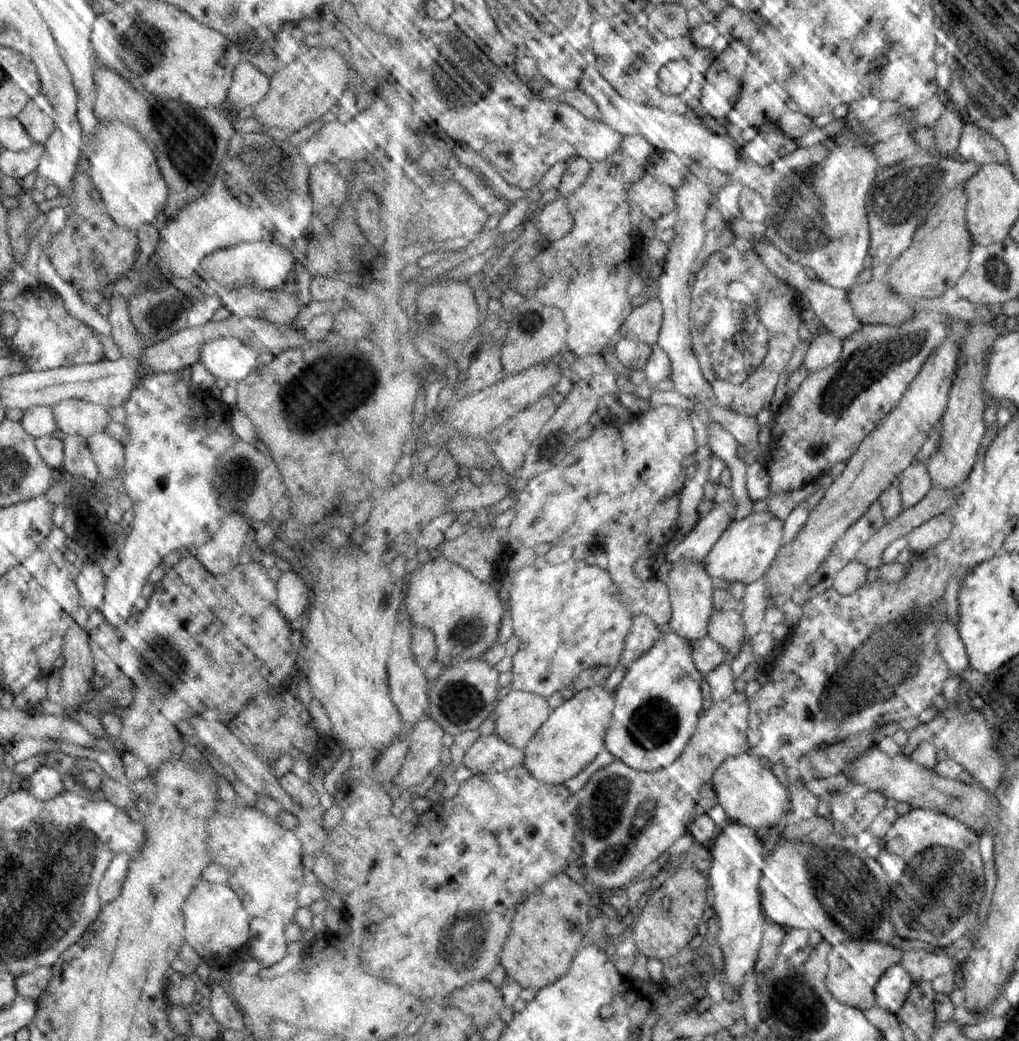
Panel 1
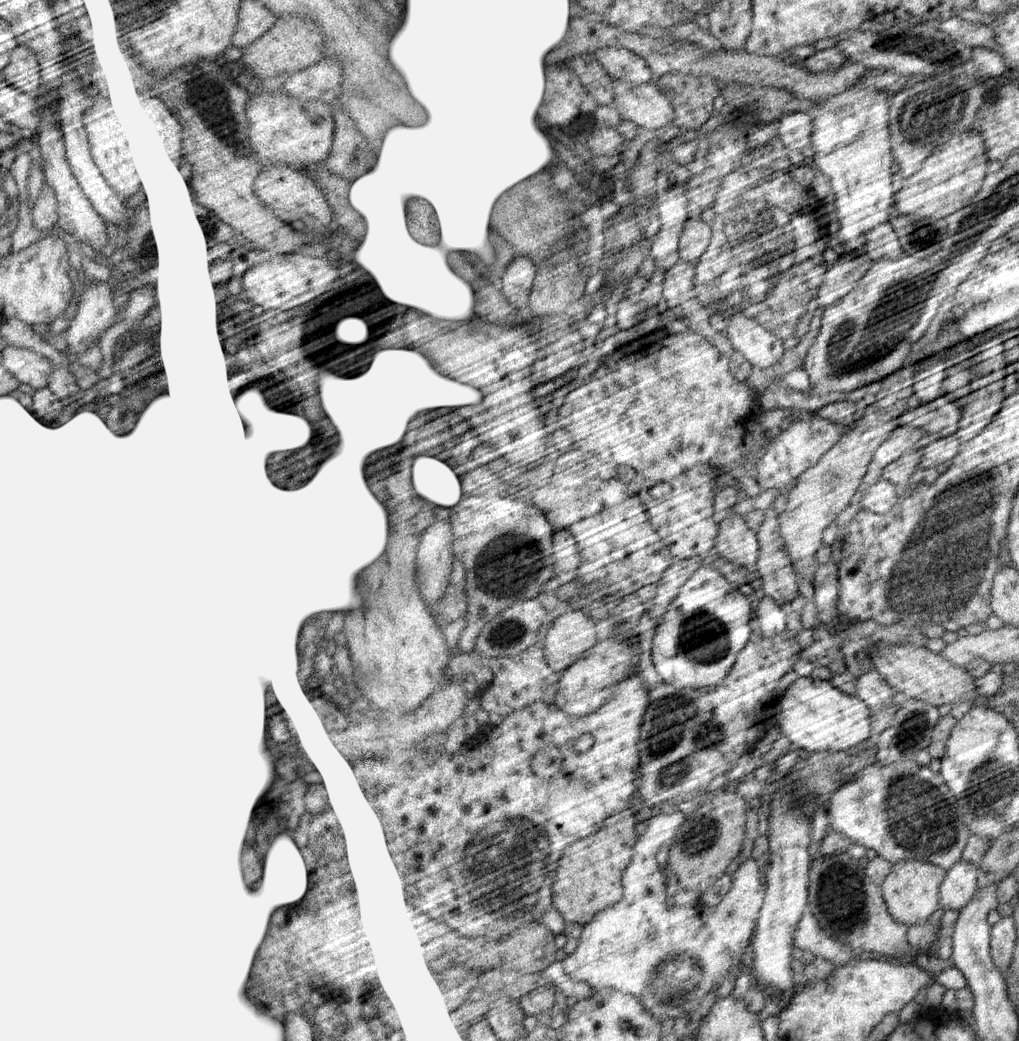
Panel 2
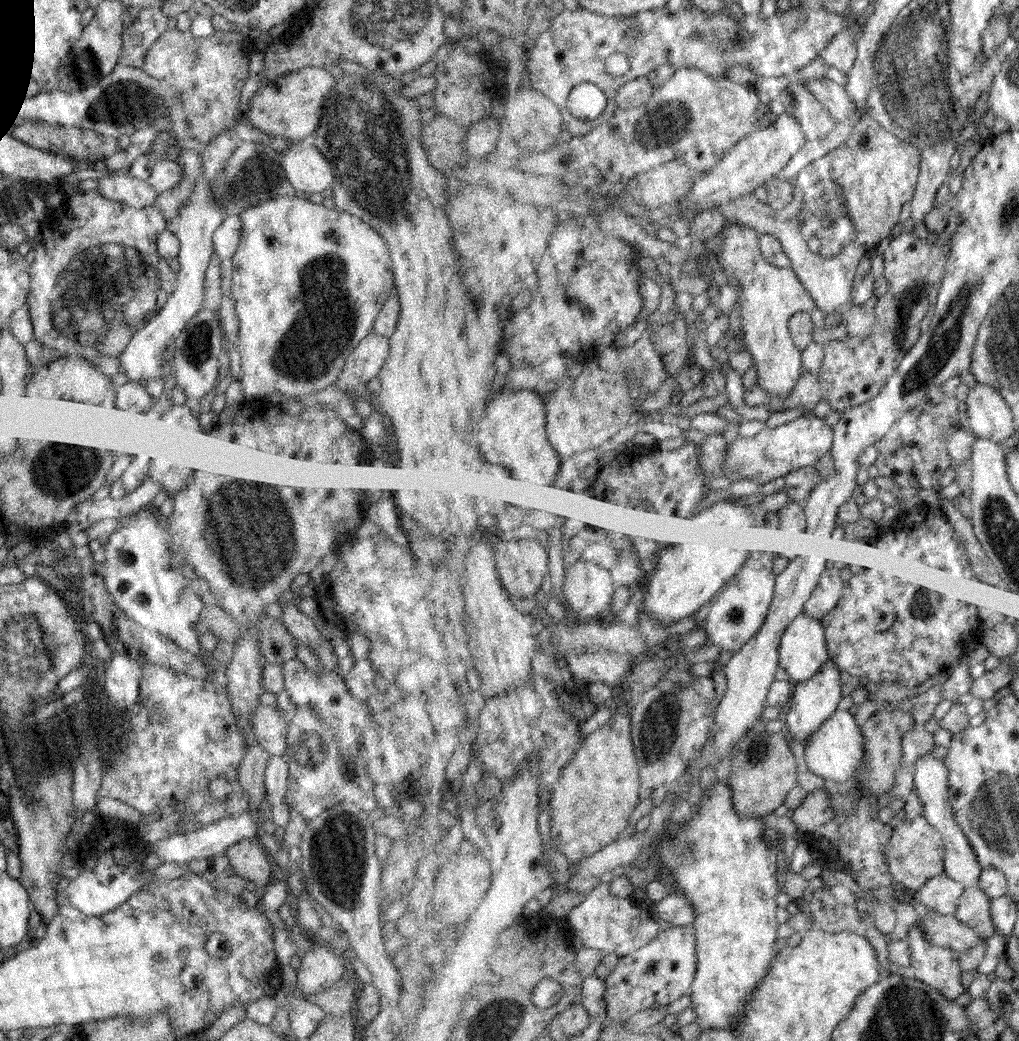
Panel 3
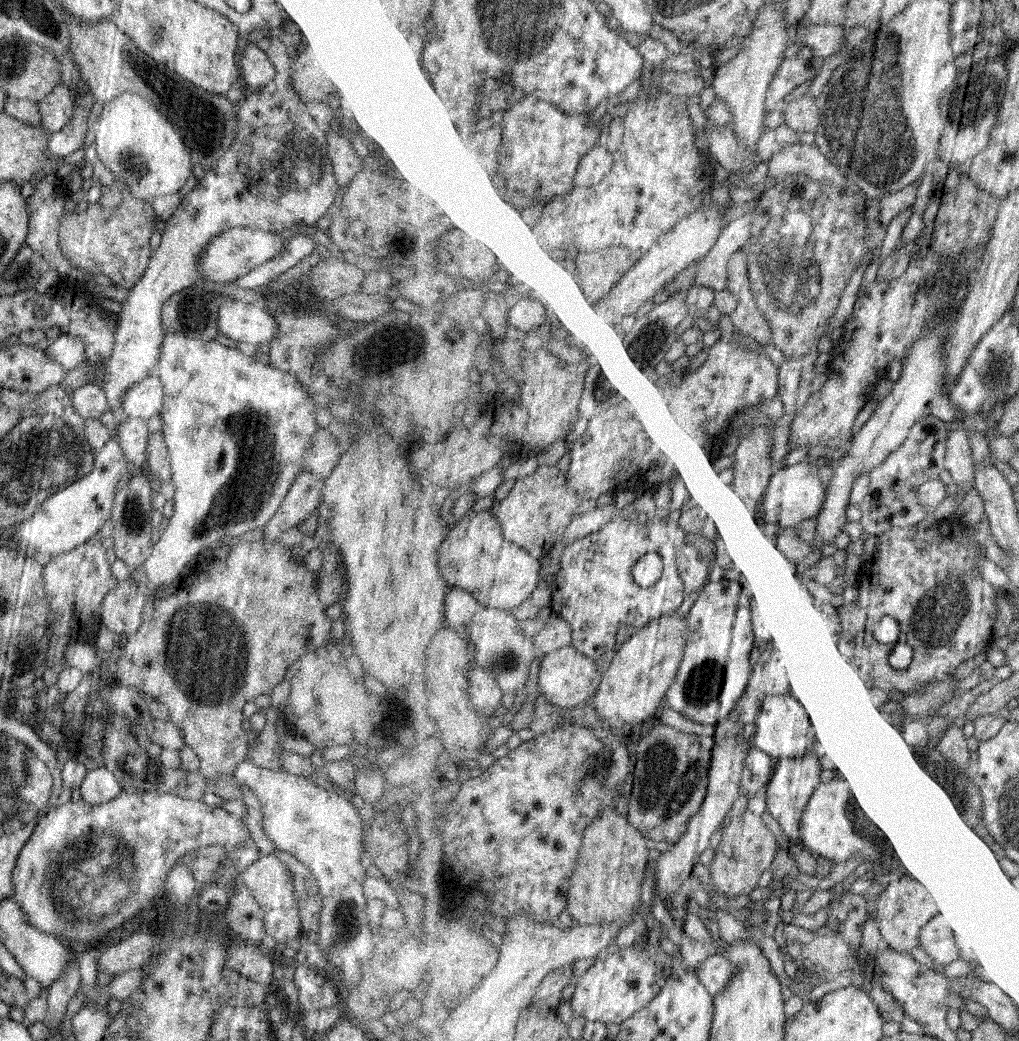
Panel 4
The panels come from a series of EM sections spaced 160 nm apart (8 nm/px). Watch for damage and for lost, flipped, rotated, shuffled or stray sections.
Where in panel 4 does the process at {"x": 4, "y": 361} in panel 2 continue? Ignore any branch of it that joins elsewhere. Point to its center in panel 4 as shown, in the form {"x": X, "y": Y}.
{"x": 143, "y": 401}

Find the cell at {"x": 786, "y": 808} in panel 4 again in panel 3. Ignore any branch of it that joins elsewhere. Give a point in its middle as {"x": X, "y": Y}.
{"x": 816, "y": 700}

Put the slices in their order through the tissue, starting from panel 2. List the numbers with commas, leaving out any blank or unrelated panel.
2, 1, 4, 3

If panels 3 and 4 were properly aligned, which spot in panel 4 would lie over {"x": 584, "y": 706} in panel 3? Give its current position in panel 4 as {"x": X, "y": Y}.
{"x": 568, "y": 786}

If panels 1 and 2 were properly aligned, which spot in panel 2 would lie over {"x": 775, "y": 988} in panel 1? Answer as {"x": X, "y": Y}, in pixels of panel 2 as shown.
{"x": 825, "y": 905}

